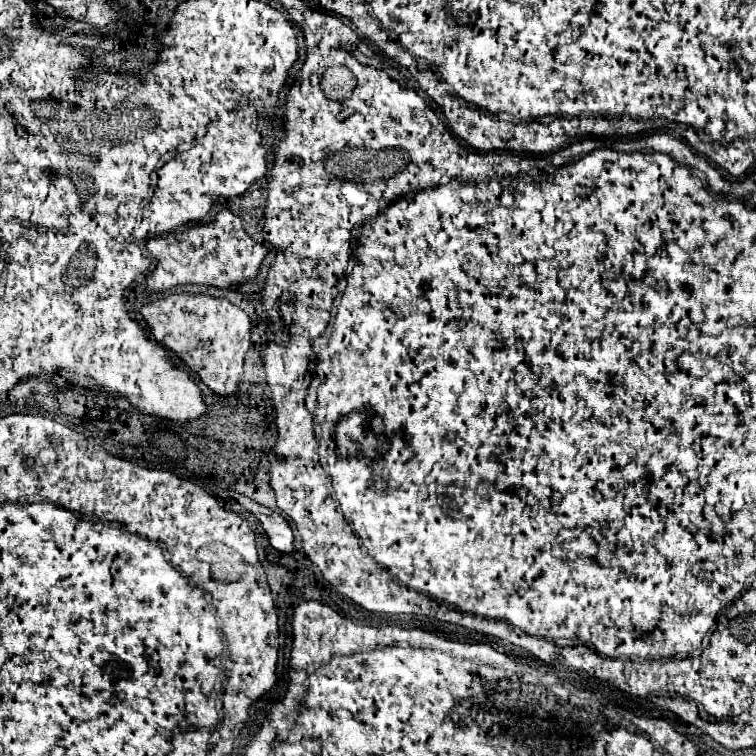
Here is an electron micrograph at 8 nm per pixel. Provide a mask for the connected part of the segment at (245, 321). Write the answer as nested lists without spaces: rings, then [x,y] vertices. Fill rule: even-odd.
[[[170,294],[144,304],[140,313],[156,340],[188,364],[212,392],[230,396],[238,390],[244,354],[250,348],[250,318],[238,306],[204,294]]]

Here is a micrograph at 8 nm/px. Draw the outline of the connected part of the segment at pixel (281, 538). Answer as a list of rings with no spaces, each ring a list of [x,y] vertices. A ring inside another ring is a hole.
[[[260,506],[258,518],[262,522],[264,532],[270,538],[270,544],[282,554],[292,554],[294,552],[294,534],[292,534],[288,520],[280,512],[274,512],[266,506]]]

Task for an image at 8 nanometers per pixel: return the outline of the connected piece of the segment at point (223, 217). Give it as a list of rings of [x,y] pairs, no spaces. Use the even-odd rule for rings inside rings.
[[[222,208],[212,222],[196,222],[182,232],[170,232],[160,238],[152,238],[146,242],[150,256],[156,260],[154,272],[146,278],[148,292],[164,292],[168,288],[178,288],[186,284],[206,284],[214,288],[236,288],[244,284],[248,278],[258,276],[264,258],[268,256],[268,248],[256,240],[252,240],[236,214],[228,208]]]

